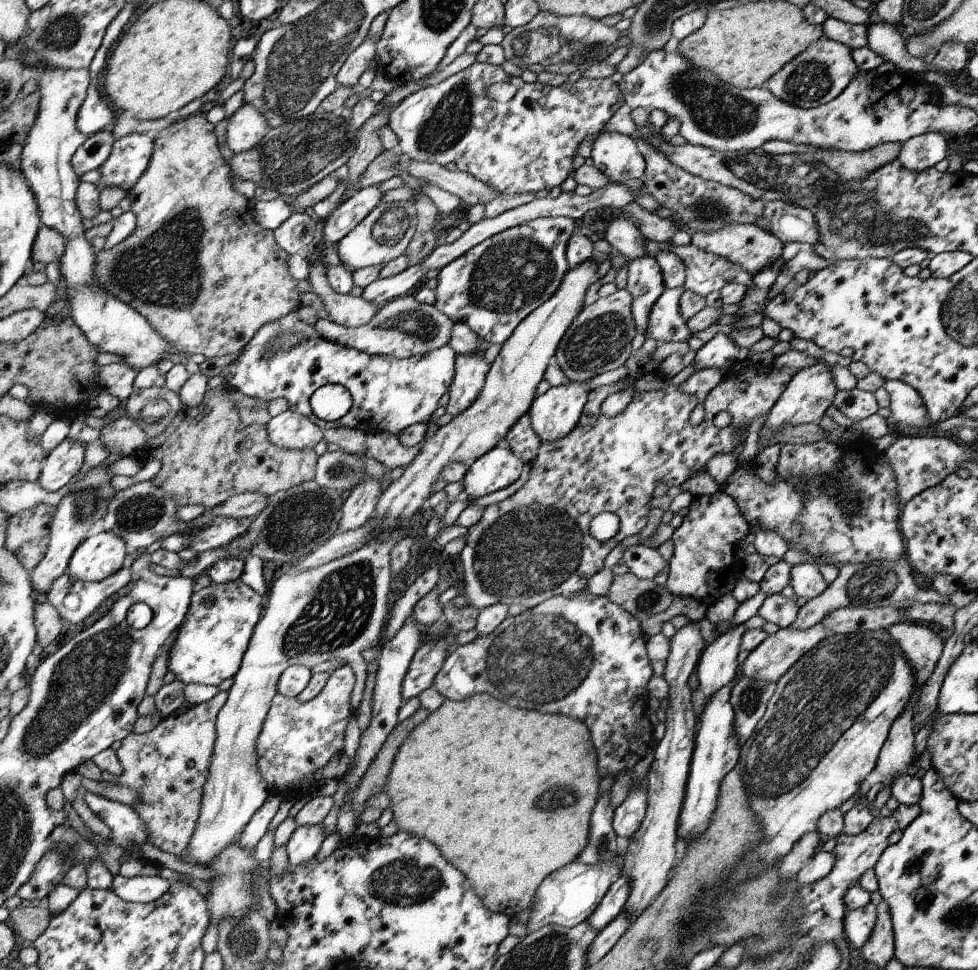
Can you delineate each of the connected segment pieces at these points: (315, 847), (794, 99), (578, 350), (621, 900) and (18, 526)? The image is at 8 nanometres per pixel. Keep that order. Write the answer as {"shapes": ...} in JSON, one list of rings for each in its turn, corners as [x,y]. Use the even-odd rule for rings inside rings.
{"shapes":[[[[322,823],[312,826],[297,826],[285,844],[289,865],[303,865],[305,862],[314,859],[326,837]]],[[[822,36],[788,61],[763,86],[776,98],[788,104],[805,109],[822,106],[834,100],[859,71],[851,52],[852,49],[849,46]]],[[[625,289],[600,297],[591,305],[584,305],[556,347],[556,356],[561,358],[561,367],[571,381],[588,381],[603,372],[616,370],[624,365],[631,355],[630,343],[637,328],[631,311],[633,296]]],[[[626,875],[618,876],[607,888],[596,910],[593,910],[587,918],[589,926],[598,932],[608,926],[610,922],[622,913],[629,892],[629,878]]],[[[36,504],[35,507],[10,515],[10,518],[8,518],[10,524],[8,524],[6,532],[5,546],[13,555],[17,556],[22,566],[28,571],[36,569],[36,566],[47,554],[47,548],[51,541],[51,522],[56,511],[56,507]]]]}

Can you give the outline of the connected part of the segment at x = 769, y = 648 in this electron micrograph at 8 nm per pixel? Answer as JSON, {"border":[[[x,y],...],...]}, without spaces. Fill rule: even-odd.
{"border":[[[822,621],[806,630],[792,627],[779,629],[776,633],[768,635],[750,652],[741,666],[739,675],[746,675],[755,679],[776,683],[791,666],[794,666],[800,660],[801,656],[816,648],[828,635],[829,632]]]}

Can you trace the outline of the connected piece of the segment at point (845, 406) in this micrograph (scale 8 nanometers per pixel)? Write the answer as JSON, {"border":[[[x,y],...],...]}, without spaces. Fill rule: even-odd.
{"border":[[[854,387],[849,391],[837,391],[833,404],[840,413],[852,418],[855,424],[876,414],[879,404],[876,395]]]}

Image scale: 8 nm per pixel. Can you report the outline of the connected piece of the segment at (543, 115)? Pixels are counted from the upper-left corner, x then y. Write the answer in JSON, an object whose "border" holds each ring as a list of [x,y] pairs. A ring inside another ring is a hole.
{"border":[[[475,62],[451,75],[435,86],[420,89],[399,102],[389,116],[389,126],[399,140],[398,149],[415,161],[456,164],[458,171],[471,174],[490,185],[500,195],[540,193],[560,186],[572,174],[572,159],[580,142],[593,134],[600,134],[612,115],[625,103],[619,86],[609,77],[588,79],[581,77],[574,83],[549,87],[538,82],[527,83],[521,77],[507,74],[500,65]],[[494,82],[510,82],[516,88],[514,98],[499,103],[484,94],[484,87]]]}

